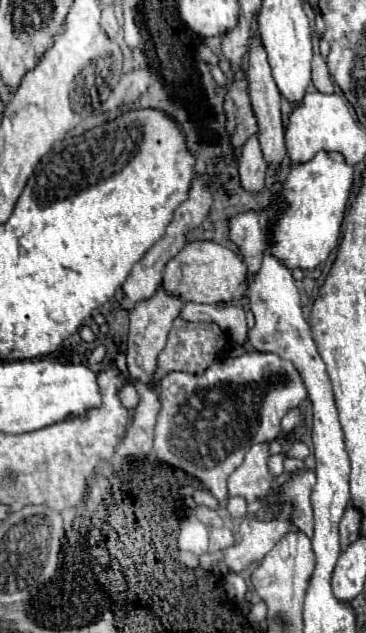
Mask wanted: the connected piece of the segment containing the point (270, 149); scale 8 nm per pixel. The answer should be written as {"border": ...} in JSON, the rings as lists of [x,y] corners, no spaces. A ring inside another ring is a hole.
{"border":[[[258,38],[252,42],[250,48],[250,68],[248,68],[248,84],[250,84],[250,100],[252,100],[252,110],[254,116],[258,118],[258,128],[260,128],[260,146],[264,152],[264,158],[268,164],[280,164],[286,146],[284,146],[284,128],[282,128],[282,118],[280,118],[280,90],[272,78],[270,64],[266,60],[266,50],[262,50],[262,44]]]}

